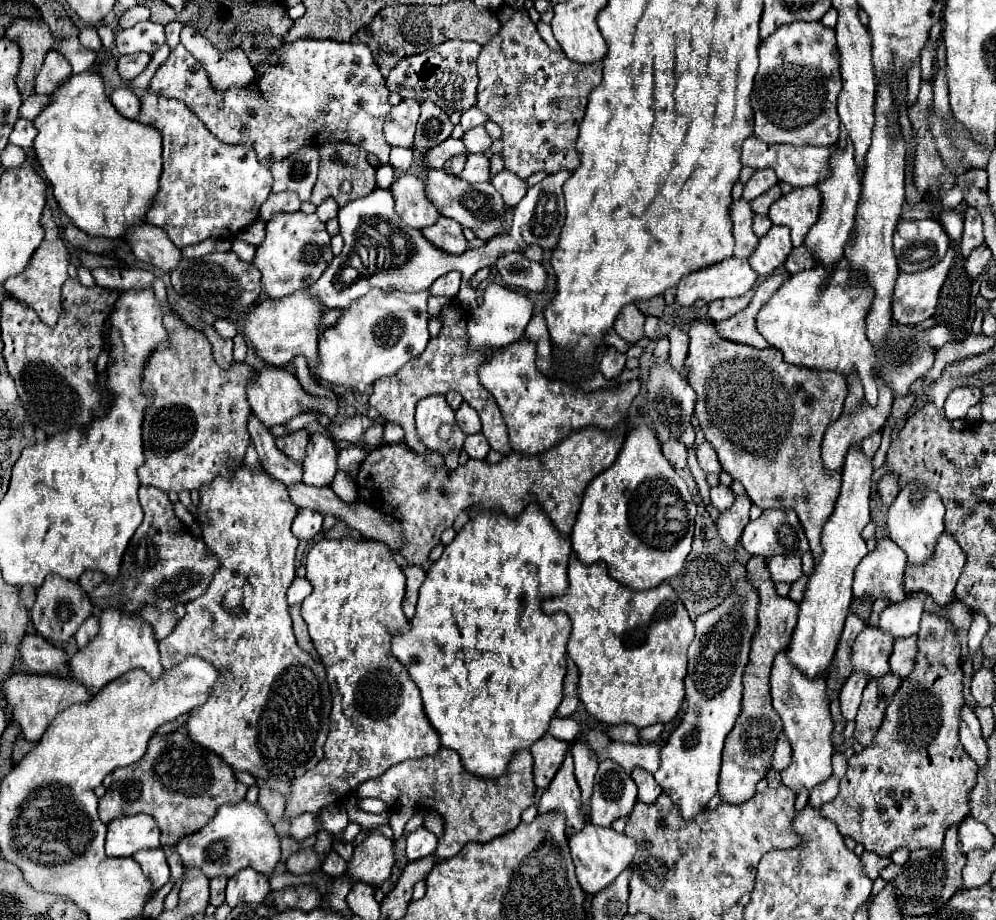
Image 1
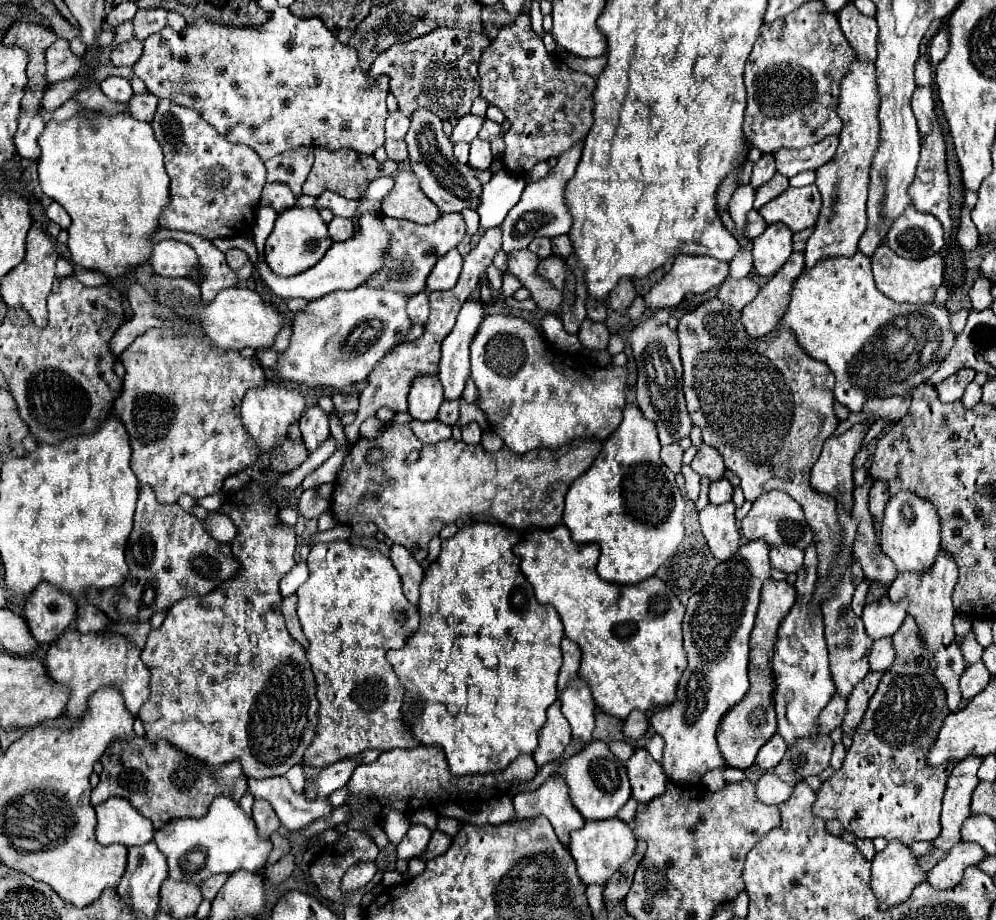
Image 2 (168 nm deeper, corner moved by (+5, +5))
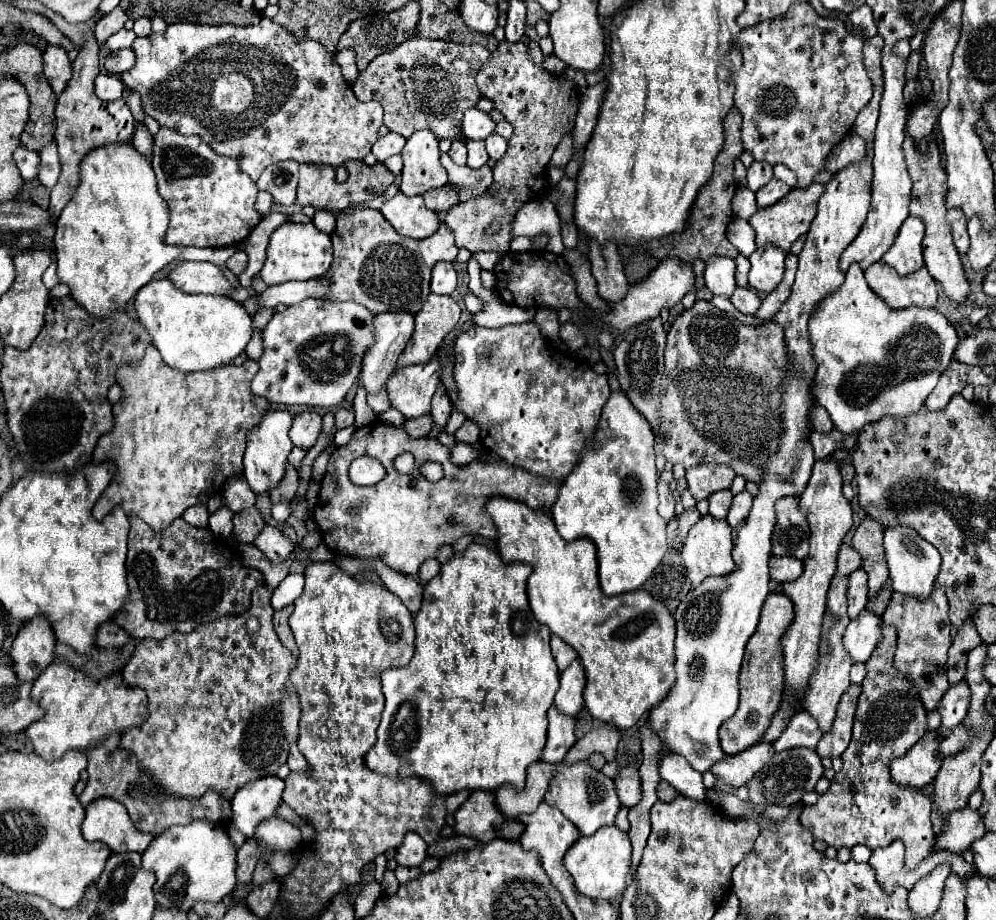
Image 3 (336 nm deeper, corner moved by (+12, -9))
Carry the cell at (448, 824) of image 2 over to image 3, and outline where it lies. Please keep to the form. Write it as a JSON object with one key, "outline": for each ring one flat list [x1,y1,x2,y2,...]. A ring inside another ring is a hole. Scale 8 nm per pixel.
{"outline":[[480,790,480,792,472,792,472,796,460,806,460,814,456,814,454,832,460,834,460,836,470,836,470,838,486,844,486,842,490,842,498,836,498,830,500,830,502,822,504,822,504,818,494,804,494,794]]}

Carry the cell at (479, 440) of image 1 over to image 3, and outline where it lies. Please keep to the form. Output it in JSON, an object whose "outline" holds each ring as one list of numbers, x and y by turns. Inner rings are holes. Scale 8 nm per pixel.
{"outline":[[466,420,458,432,454,434,458,442,464,442,464,444,476,444,480,440,480,428,472,422,472,420]]}

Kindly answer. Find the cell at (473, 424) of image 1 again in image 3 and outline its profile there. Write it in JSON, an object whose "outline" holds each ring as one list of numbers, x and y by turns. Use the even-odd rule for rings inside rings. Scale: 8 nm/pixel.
{"outline":[[422,416,422,418,416,418,416,420,406,420,406,422,404,422,404,430,406,430,412,438,430,436,432,428,434,428,432,416]]}

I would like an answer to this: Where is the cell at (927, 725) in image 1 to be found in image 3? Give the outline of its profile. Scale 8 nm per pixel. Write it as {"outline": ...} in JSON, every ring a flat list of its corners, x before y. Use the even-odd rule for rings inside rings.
{"outline":[[882,626,882,630,884,638,866,662,868,678,862,682,852,742,842,754,844,768,834,776,834,786,830,786,816,804,804,806,800,824,808,828,816,840,824,840,834,848,852,848,856,844,884,848,900,840,906,846,906,866,914,868,934,848,936,834,930,822,932,800,920,788,892,782,890,762,904,756,928,732,928,722,920,692,894,668,896,628]]}

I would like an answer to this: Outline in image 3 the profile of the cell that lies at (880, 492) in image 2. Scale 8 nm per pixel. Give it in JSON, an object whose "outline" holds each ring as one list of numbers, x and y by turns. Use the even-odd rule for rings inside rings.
{"outline":[[866,516,860,522,860,526,856,528,854,538,852,538,852,546,860,552,860,556,864,560,862,568,868,574,870,596,874,596,880,590,880,586,884,584,884,580,888,578,888,568,884,566,882,534,884,534,884,528,880,526,880,522]]}

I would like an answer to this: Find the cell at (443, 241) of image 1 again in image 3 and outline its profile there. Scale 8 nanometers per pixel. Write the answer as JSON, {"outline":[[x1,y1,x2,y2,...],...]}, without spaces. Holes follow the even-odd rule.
{"outline":[[354,210,352,214,338,216,332,248,334,260,326,274,332,278,332,294,328,294,328,300,354,300,372,314,396,310,416,314,430,294,430,274,434,264,438,260,454,260,458,254,454,234,446,224,442,224,430,238,404,238,378,210]]}

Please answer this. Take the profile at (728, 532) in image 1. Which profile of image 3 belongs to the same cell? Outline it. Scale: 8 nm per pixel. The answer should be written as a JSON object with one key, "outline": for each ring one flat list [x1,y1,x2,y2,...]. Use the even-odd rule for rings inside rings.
{"outline":[[702,516,688,532,684,550,682,550,684,562,688,566,688,578,692,580,692,586,700,586,700,582,708,576,724,576,734,570,732,562,732,528,726,520,716,520,714,516]]}

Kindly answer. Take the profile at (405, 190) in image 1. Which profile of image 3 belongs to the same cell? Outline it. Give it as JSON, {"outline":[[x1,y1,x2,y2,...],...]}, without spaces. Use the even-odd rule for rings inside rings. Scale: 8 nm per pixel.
{"outline":[[398,192,392,200,384,202,380,214,396,228,396,232,416,240,432,236,440,226,438,214,424,206,422,196,406,196]]}

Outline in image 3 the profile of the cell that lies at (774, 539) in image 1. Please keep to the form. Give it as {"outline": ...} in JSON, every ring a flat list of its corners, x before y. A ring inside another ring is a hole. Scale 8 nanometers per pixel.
{"outline":[[786,496,776,502,776,526,772,532,772,556,806,558,808,522,798,510,798,496]]}

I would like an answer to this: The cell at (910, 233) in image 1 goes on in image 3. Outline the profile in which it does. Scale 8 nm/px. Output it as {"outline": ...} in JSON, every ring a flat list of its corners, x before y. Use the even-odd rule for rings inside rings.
{"outline":[[908,216,882,262,896,268,900,276,908,276,924,266,924,224,916,216]]}

